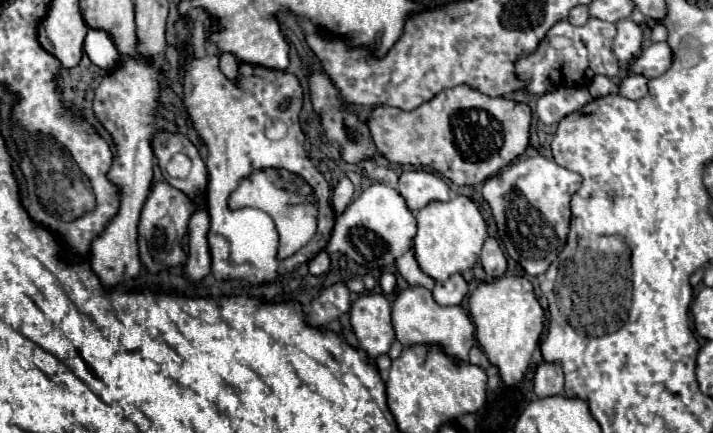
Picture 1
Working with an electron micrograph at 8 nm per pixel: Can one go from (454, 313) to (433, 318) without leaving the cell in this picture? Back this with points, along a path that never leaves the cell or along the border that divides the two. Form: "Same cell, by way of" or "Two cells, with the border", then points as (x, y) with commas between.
Same cell, by way of (443, 316)

